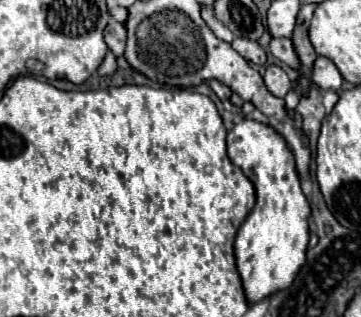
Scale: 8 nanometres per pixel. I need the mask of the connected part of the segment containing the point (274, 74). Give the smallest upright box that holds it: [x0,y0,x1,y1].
[264,65,292,99]

